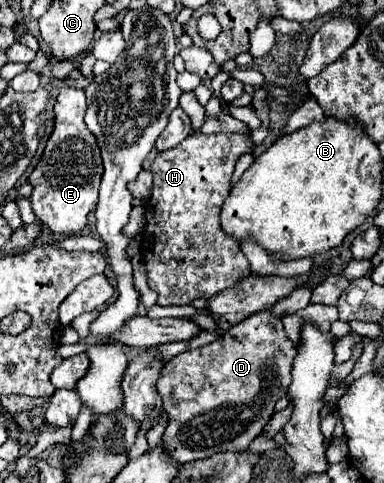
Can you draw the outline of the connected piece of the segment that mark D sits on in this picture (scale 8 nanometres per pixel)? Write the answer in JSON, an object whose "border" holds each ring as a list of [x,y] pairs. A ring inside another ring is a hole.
{"border":[[[258,312],[242,320],[240,324],[232,326],[212,344],[170,358],[158,380],[158,394],[170,416],[170,424],[162,436],[168,456],[180,464],[186,464],[198,458],[210,458],[212,454],[218,452],[246,450],[272,418],[274,404],[280,398],[286,398],[294,356],[296,356],[296,346],[294,342],[288,342],[288,336],[284,332],[280,332],[278,318],[264,316],[264,312]]]}

